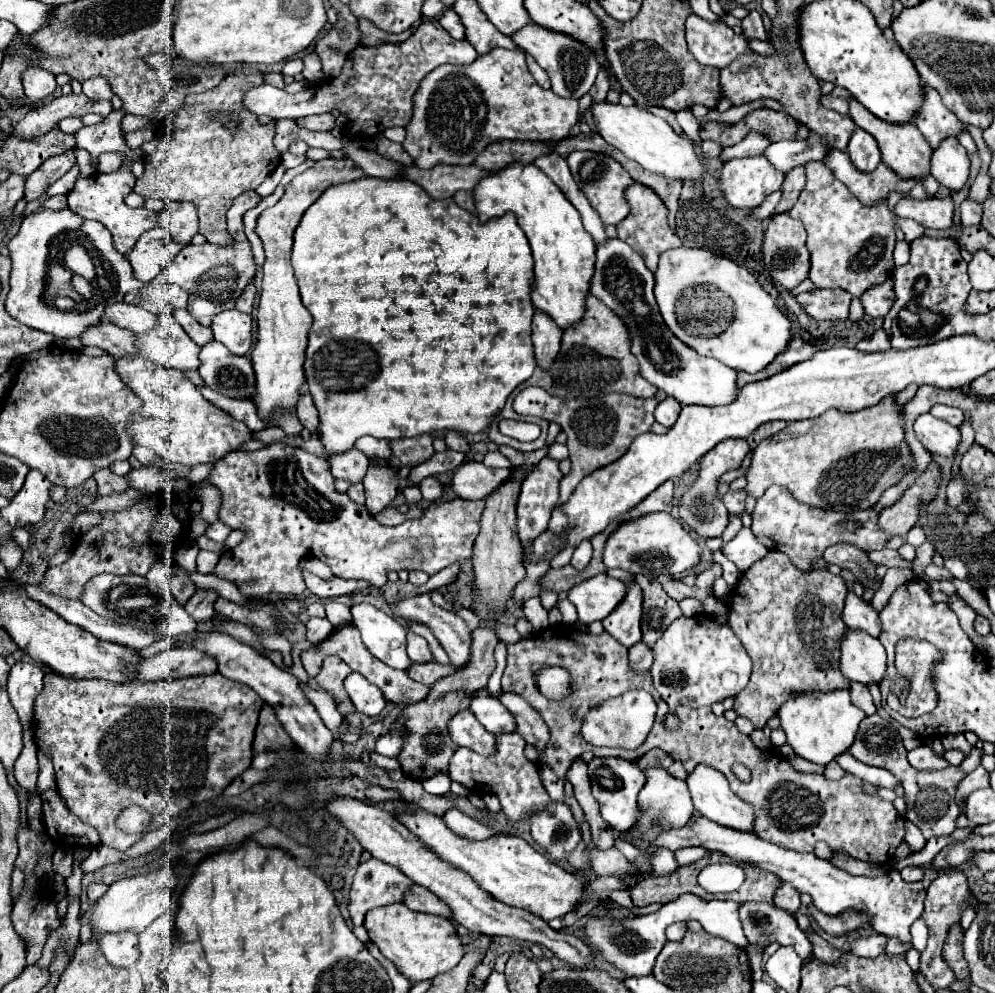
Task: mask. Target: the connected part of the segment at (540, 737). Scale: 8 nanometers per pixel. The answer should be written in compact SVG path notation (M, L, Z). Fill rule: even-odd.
M503 692L503 696L499 700L515 716L517 732L525 738L527 744L533 744L537 748L539 756L543 756L545 744L549 742L549 726L541 720L541 716L535 712L535 708L531 708L521 696L517 696L513 692Z

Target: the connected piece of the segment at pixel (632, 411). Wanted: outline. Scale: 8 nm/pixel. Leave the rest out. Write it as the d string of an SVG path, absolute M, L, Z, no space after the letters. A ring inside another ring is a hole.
M525 388L517 394L513 408L519 414L525 414L525 416L531 414L531 416L539 416L549 422L555 422L567 434L571 472L563 476L559 484L559 502L549 520L549 528L555 536L567 534L567 516L561 506L569 500L575 486L591 472L621 458L629 450L629 444L633 442L635 436L649 432L651 424L655 422L653 410L657 404L659 402L655 398L635 398L629 394L615 394L615 392L601 394L599 398L573 398L573 400L549 396L543 388Z

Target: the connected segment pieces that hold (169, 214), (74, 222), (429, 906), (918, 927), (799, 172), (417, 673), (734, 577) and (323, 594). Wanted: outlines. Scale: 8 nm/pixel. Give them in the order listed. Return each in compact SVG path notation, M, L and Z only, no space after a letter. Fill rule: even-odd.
M169 202L159 212L159 224L169 228L175 240L179 240L181 244L189 244L199 228L197 212L189 202Z
M69 208L59 210L59 212L41 210L41 212L27 216L21 224L19 234L9 242L9 252L11 252L11 260L13 260L13 270L11 270L11 278L9 278L11 290L5 300L5 310L9 310L9 316L13 316L17 322L21 322L29 328L47 332L47 334L53 334L55 338L81 336L85 332L85 328L91 328L97 322L103 322L107 304L123 302L123 296L127 292L141 290L145 286L145 282L141 282L133 276L133 268L131 268L129 260L125 260L125 256L113 248L113 238L109 234L109 230L103 228L103 224L99 224L99 222L77 216ZM71 232L79 232L77 236L87 236L91 240L91 244L95 246L95 250L101 256L109 256L109 260L111 260L111 286L107 286L107 290L95 290L95 306L89 310L81 310L81 312L57 310L55 306L47 306L41 298L43 288L45 288L45 278L47 278L47 268L49 268L47 260L49 260L51 248L57 248L57 236L71 236Z
M413 884L413 888L409 888L409 892L405 892L403 904L415 912L427 912L427 914L451 918L449 906L443 900L439 900L433 892L429 892L427 888L421 888L417 884Z
M919 918L913 926L911 926L911 936L913 936L913 948L917 952L923 952L925 950L925 944L927 944L927 926L923 924L923 918Z
M797 166L797 168L793 168L789 174L785 174L785 182L783 182L783 186L781 186L783 198L781 198L781 202L777 204L777 208L773 210L771 216L789 212L789 210L793 208L793 204L797 202L797 196L799 196L799 192L803 190L803 186L805 186L805 170L803 170L803 166Z
M429 662L429 664L413 664L407 674L409 678L425 684L427 688L431 688L437 680L445 678L445 676L451 676L455 672L453 666L443 666L443 664L437 664L437 662Z
M713 552L713 558L721 564L721 568L723 568L723 580L727 582L727 586L733 590L735 586L737 586L737 580L739 580L739 570L725 558L725 556L721 556L721 552Z
M303 572L307 590L317 594L323 600L329 598L337 598L341 594L353 594L357 590L365 590L365 588L373 588L369 582L365 580L343 580L343 578L331 578L331 580L321 580L319 576L311 574L311 572Z

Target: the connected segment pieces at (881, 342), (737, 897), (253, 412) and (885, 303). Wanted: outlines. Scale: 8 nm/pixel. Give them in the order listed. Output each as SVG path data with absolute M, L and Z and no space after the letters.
M877 330L871 338L857 342L855 348L861 352L885 352L891 348L891 344L889 344L889 336L885 334L885 330Z
M741 864L741 868L745 870L745 882L737 892L727 894L727 898L739 904L743 902L773 904L773 896L775 896L775 890L781 886L781 880L775 874L759 870L757 866L751 866L751 864Z
M203 386L199 388L199 392L211 402L215 404L217 408L225 410L229 416L233 416L235 420L241 420L245 422L253 432L259 432L259 430L265 430L267 424L261 424L261 420L257 420L257 408L253 408L253 400L235 400L235 398L227 398L227 396L221 396L217 392L213 392L209 386Z
M887 280L883 284L877 284L873 288L869 288L867 292L863 292L861 302L865 308L865 314L871 318L879 318L885 316L889 312L889 308L893 306L893 282Z

